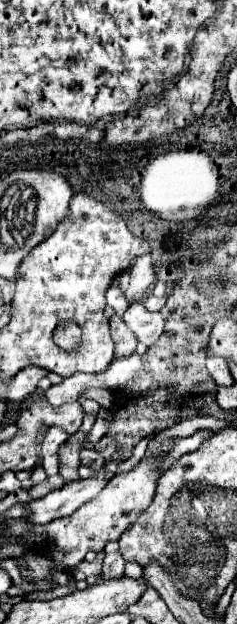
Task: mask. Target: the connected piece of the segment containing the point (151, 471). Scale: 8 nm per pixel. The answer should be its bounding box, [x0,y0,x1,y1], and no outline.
[17,429,218,583]

